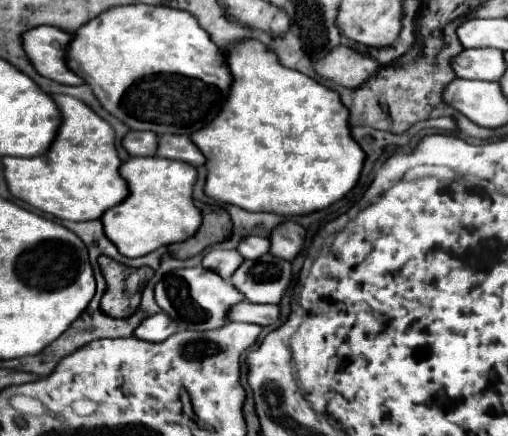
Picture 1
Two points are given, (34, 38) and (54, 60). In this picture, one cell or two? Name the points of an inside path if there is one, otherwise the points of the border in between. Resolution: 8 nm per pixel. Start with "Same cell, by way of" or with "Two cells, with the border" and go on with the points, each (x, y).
Same cell, by way of (41, 47), (52, 53)

